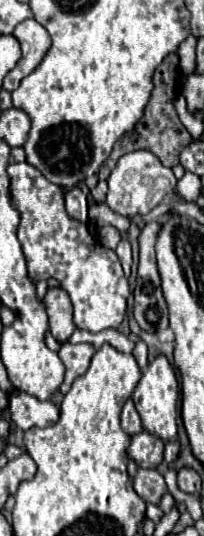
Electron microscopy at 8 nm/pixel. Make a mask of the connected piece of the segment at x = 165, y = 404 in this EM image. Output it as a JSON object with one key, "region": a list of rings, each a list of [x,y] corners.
{"region":[[[158,354],[148,364],[148,370],[142,374],[142,378],[140,378],[140,382],[138,382],[138,386],[132,394],[132,400],[136,404],[136,410],[142,418],[142,426],[144,426],[146,432],[150,432],[154,436],[160,436],[164,442],[170,442],[170,440],[177,437],[179,395],[180,387],[174,368],[170,366],[170,362],[166,360],[164,354]]]}

